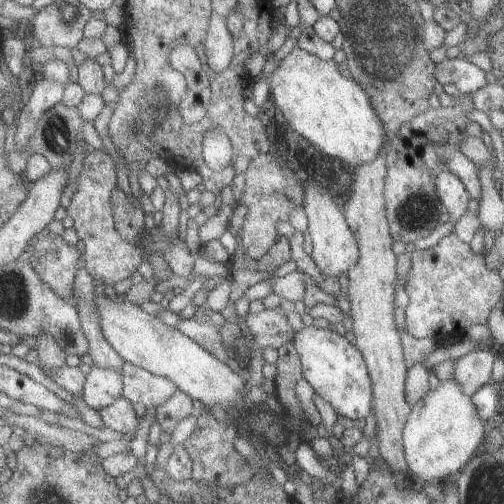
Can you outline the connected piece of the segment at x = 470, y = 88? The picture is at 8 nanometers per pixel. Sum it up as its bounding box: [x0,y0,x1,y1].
[436,55,488,95]

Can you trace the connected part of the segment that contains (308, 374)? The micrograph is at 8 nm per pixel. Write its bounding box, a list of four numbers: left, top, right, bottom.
[297,321,375,419]

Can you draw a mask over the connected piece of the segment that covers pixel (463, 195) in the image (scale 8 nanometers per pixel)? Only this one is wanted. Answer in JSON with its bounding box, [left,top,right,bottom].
[437,171,472,224]

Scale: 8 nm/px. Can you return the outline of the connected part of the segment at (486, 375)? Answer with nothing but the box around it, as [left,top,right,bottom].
[454,345,497,396]

